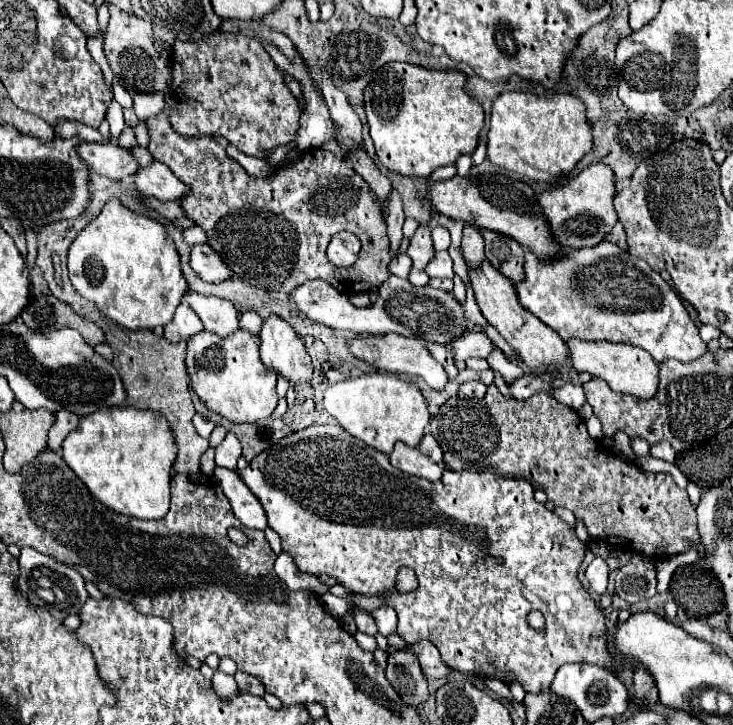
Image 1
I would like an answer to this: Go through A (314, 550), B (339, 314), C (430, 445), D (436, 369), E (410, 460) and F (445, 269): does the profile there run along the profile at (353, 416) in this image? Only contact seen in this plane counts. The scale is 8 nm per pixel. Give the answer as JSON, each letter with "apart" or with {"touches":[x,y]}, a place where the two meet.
{"A":{"touches":[362,440]},"B":"apart","C":{"touches":[422,437]},"D":{"touches":[387,371]},"E":{"touches":[402,442]},"F":"apart"}

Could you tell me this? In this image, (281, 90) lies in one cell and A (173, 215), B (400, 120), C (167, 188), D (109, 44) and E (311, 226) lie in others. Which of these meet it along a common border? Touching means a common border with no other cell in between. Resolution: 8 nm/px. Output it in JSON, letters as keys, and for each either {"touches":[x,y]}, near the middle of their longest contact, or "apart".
{"A":"apart","B":"apart","C":"apart","D":{"touches":[171,74]},"E":{"touches":[183,134]}}

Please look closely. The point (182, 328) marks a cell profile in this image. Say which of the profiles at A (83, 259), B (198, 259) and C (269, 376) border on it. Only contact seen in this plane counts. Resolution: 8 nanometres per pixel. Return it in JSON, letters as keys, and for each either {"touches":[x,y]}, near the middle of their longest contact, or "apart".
{"A":{"touches":[173,314]},"B":"apart","C":{"touches":[194,334]}}

